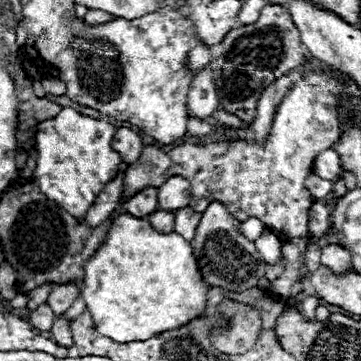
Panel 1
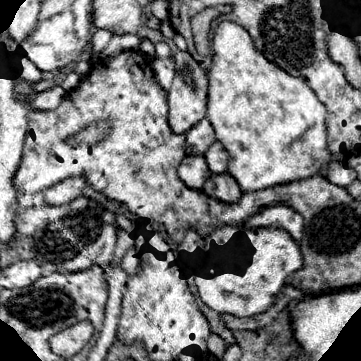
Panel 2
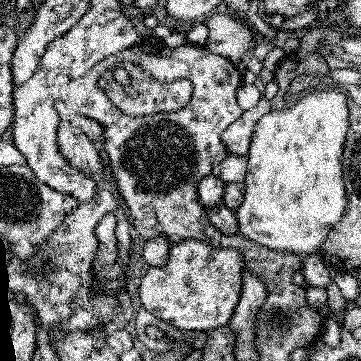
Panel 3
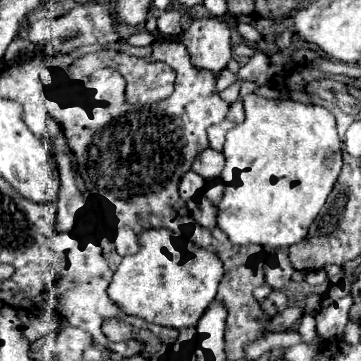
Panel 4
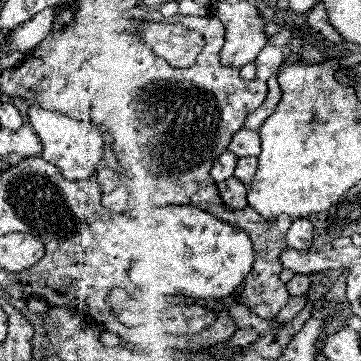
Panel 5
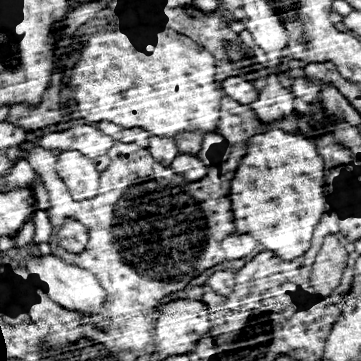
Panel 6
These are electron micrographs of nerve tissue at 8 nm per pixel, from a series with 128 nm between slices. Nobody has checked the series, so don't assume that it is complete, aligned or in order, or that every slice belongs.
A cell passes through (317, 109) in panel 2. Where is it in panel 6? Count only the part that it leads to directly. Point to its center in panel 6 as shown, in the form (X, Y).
(148, 75)

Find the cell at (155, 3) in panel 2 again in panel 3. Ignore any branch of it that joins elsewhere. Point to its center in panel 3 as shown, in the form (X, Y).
(253, 15)

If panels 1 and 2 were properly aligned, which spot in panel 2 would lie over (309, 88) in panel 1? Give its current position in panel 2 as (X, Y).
(19, 175)

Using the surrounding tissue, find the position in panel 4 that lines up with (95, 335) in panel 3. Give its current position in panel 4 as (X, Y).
(54, 329)

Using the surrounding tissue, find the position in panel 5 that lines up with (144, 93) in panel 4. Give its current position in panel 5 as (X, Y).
(176, 64)

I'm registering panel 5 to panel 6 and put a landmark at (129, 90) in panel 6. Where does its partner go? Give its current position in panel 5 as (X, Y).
(310, 116)

